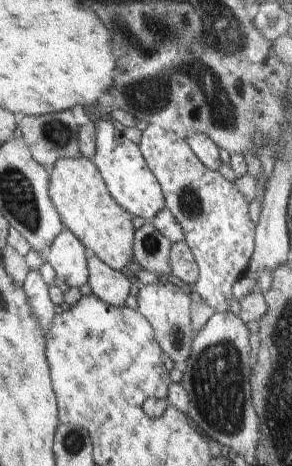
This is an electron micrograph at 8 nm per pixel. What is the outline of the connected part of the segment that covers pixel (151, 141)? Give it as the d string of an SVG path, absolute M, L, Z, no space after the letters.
M149 124L142 131L139 145L141 153L155 179L159 182L163 192L166 208L171 211L179 222L184 233L184 241L195 256L198 265L198 279L189 290L195 298L205 302L215 309L217 313L231 312L232 289L245 269L254 252L255 222L249 215L249 202L251 196L242 193L237 183L225 179L219 171L213 171L199 161L193 150L184 139L176 136L162 127Z

